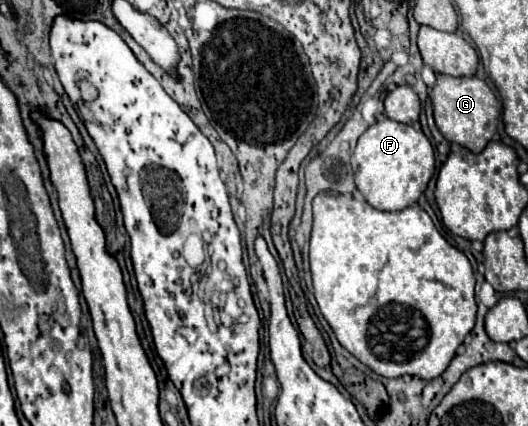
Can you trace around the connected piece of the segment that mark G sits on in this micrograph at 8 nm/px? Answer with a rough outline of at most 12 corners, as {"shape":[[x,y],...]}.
{"shape":[[436,75],[436,127],[480,153],[502,105],[478,77]]}

